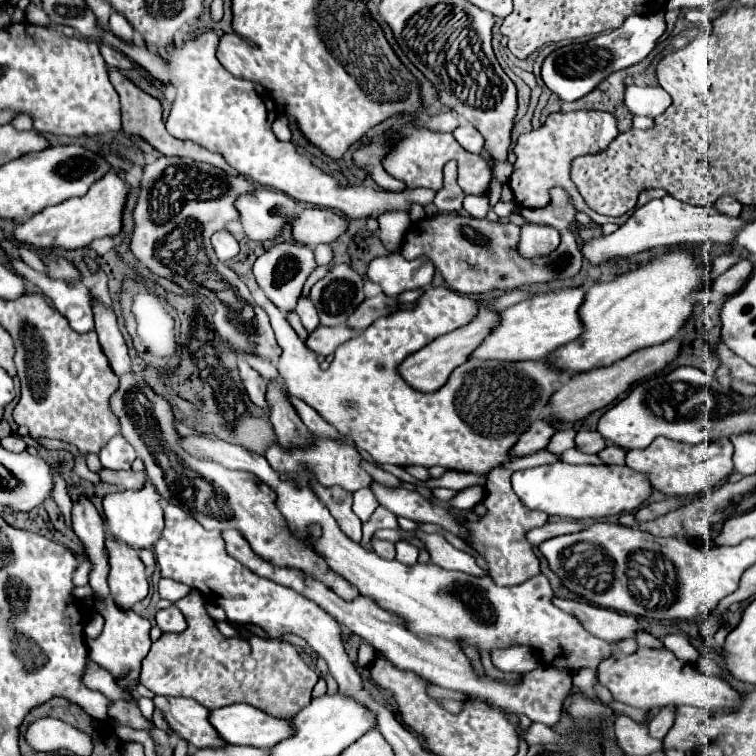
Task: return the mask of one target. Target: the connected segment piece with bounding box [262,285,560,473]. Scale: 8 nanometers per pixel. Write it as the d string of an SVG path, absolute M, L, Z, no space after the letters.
M430 285L416 299L414 307L380 317L356 337L342 343L328 371L320 369L314 353L306 353L302 339L272 301L262 303L262 309L268 313L276 341L282 347L278 373L290 395L306 401L340 433L352 437L374 461L398 467L442 465L454 471L488 473L508 461L508 449L518 441L518 435L526 431L532 419L544 415L552 383L560 373L546 361L468 361L464 363L464 371L452 373L448 387L440 387L436 393L422 393L404 383L396 367L436 337L468 325L478 315L481 305L492 305L502 312L530 295L518 289L480 303L448 287Z

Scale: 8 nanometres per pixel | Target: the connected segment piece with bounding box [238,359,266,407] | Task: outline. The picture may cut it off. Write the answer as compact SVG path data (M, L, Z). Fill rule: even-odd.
M238 359L238 369L240 369L240 379L248 391L248 397L254 405L266 407L266 381L260 377L258 371L254 371L244 359Z

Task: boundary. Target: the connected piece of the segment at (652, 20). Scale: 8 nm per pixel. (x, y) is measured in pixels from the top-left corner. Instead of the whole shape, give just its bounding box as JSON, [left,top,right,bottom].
[542,11,666,101]

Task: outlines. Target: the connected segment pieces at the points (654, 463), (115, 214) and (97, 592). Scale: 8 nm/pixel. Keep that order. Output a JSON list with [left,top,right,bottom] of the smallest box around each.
[[626,437,734,497],[12,171,128,249],[72,497,108,599]]

